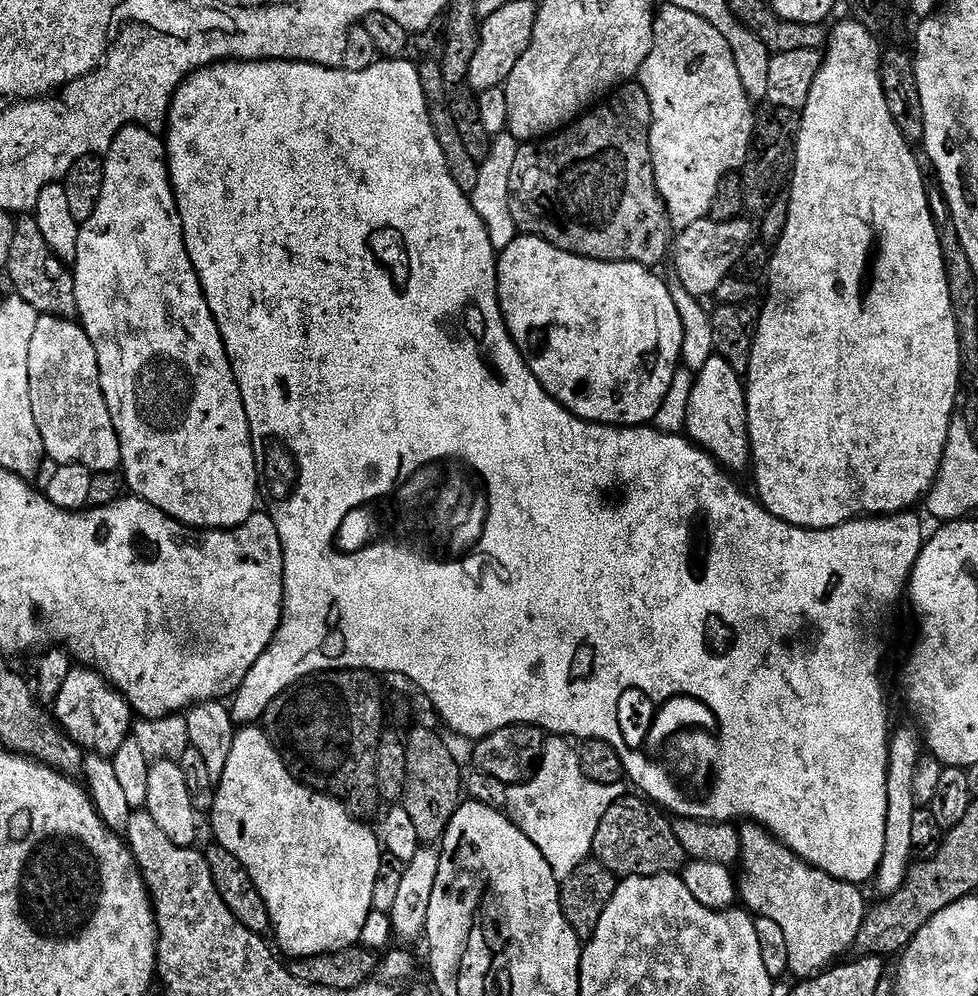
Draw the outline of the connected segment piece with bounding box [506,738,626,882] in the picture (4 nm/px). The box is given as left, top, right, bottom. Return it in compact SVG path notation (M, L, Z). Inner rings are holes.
M564 738L545 739L544 761L524 784L509 787L506 809L508 819L542 850L542 858L550 862L554 878L561 882L592 856L594 834L598 834L606 810L626 792L623 783L599 784L590 779L580 765L579 751L568 744Z

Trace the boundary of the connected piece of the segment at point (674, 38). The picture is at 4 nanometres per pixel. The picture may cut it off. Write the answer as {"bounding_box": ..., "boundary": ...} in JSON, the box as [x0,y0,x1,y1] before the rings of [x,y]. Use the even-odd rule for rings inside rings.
{"bounding_box":[638,2,754,230],"boundary":[[[666,2],[656,8],[654,42],[638,73],[638,83],[646,90],[646,98],[650,98],[652,129],[648,145],[652,151],[656,189],[664,200],[673,229],[683,230],[711,217],[718,182],[740,170],[744,159],[750,156],[754,144],[754,102],[742,88],[742,78],[738,76],[738,66],[726,38],[722,38],[706,18],[698,18],[698,14]]]}

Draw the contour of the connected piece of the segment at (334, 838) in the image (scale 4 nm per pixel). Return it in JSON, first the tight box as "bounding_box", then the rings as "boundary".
{"bounding_box":[210,726,382,958],"boundary":[[[244,726],[237,731],[236,737],[234,738],[234,746],[230,749],[230,759],[226,761],[226,770],[222,770],[222,778],[215,785],[216,797],[212,803],[212,810],[210,813],[210,819],[212,819],[212,832],[215,843],[221,844],[226,850],[230,850],[230,854],[234,854],[238,858],[238,862],[242,862],[242,866],[246,866],[246,870],[250,874],[250,878],[254,878],[254,886],[258,886],[258,894],[262,894],[262,902],[266,902],[266,910],[270,910],[270,922],[272,923],[271,931],[276,932],[275,943],[280,943],[279,951],[281,953],[289,952],[289,957],[299,958],[302,956],[321,956],[322,954],[330,954],[331,952],[337,952],[338,950],[346,950],[347,948],[355,948],[360,944],[362,938],[363,926],[366,925],[367,916],[373,912],[372,903],[374,902],[374,881],[378,879],[378,870],[380,869],[380,862],[382,859],[382,841],[375,831],[372,832],[363,824],[360,820],[355,820],[353,813],[350,811],[347,804],[343,804],[340,800],[336,799],[335,796],[328,792],[318,792],[314,788],[309,788],[308,785],[296,778],[296,775],[288,769],[286,762],[280,757],[280,752],[275,746],[272,745],[272,739],[268,737],[268,733],[264,731],[263,727],[260,726]]]}

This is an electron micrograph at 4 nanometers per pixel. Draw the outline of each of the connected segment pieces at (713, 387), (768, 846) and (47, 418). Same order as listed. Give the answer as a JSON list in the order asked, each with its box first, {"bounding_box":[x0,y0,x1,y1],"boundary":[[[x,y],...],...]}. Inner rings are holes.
[{"bounding_box":[684,354,752,474],"boundary":[[[713,354],[701,372],[695,373],[690,407],[684,423],[686,435],[693,444],[716,457],[716,463],[729,473],[737,474],[749,467],[752,459],[748,433],[748,393],[742,376],[731,368],[724,357]]]},{"bounding_box":[738,822,866,978],"boundary":[[[744,822],[739,825],[740,830],[740,859],[738,868],[744,873],[738,876],[738,896],[743,907],[756,916],[765,916],[777,924],[786,937],[788,951],[788,972],[796,978],[811,978],[833,967],[841,959],[840,956],[847,948],[851,949],[858,938],[858,930],[864,921],[866,903],[859,887],[847,884],[844,880],[834,878],[813,864],[807,864],[801,856],[784,845],[782,840],[776,839],[767,828],[760,824]]]},{"bounding_box":[30,315,120,474],"boundary":[[[41,315],[34,329],[34,339],[30,342],[30,410],[34,410],[34,422],[38,422],[38,434],[42,434],[48,458],[56,459],[60,465],[81,464],[94,474],[120,468],[120,443],[102,392],[98,354],[75,319]]]}]

